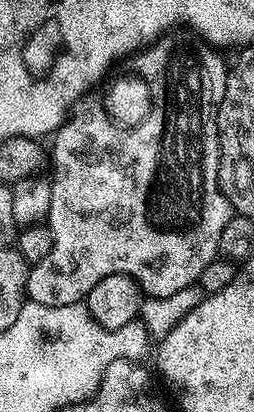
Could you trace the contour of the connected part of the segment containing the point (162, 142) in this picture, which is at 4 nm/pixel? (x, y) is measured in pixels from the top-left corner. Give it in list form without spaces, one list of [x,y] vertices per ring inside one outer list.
[[[179,31],[171,32],[169,35],[163,35],[158,38],[157,41],[153,42],[145,50],[146,57],[139,56],[138,69],[136,69],[137,76],[142,77],[148,83],[150,88],[150,114],[144,119],[144,123],[140,123],[132,131],[116,131],[116,126],[111,121],[109,115],[105,109],[102,108],[101,100],[97,96],[87,95],[81,97],[78,102],[74,105],[73,109],[70,110],[65,121],[62,122],[59,129],[55,129],[52,134],[52,140],[54,140],[54,146],[50,149],[50,161],[54,164],[54,173],[50,177],[50,186],[52,187],[52,203],[50,204],[50,212],[48,214],[48,224],[52,232],[52,251],[48,251],[48,255],[44,255],[44,259],[40,259],[40,263],[36,263],[26,274],[26,297],[36,303],[44,303],[48,307],[64,307],[65,305],[77,305],[88,295],[88,291],[96,283],[100,283],[100,279],[108,279],[108,275],[126,275],[134,280],[138,284],[138,288],[142,290],[143,294],[147,298],[154,297],[167,297],[168,295],[176,295],[176,291],[180,291],[184,287],[195,284],[200,275],[200,271],[204,271],[204,267],[208,267],[208,263],[212,263],[218,257],[218,244],[220,243],[220,234],[224,232],[224,226],[228,224],[228,219],[232,216],[232,206],[230,200],[228,200],[222,190],[218,187],[218,104],[224,99],[224,91],[226,90],[226,75],[228,72],[228,61],[225,61],[221,57],[219,50],[215,46],[211,45],[210,42],[206,41],[205,38],[198,35],[194,31],[188,31],[188,33],[178,33]]]

